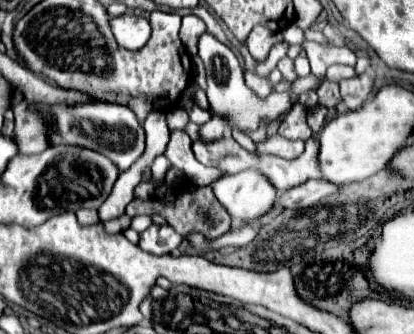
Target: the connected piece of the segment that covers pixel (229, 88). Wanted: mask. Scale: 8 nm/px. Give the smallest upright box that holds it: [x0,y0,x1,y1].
[199,33,319,133]

